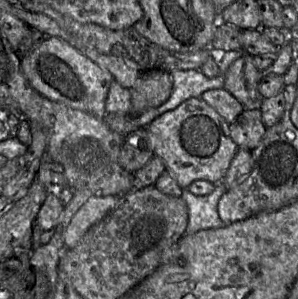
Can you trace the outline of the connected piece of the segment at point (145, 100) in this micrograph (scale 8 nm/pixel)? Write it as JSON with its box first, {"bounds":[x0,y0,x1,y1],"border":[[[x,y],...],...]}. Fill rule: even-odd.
{"bounds":[129,69,173,116],"border":[[[154,69],[142,72],[131,88],[129,114],[136,116],[162,105],[171,96],[172,89],[173,81],[168,71]]]}

